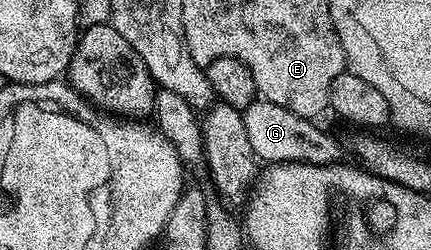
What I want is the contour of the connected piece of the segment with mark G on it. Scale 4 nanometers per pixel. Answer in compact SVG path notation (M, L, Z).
M264 99L252 102L242 112L245 130L248 134L249 142L258 160L265 163L281 164L283 162L307 162L309 165L329 165L340 162L343 157L343 147L338 141L321 128L317 127L310 118L291 112L289 108L280 107L279 104L271 103Z

